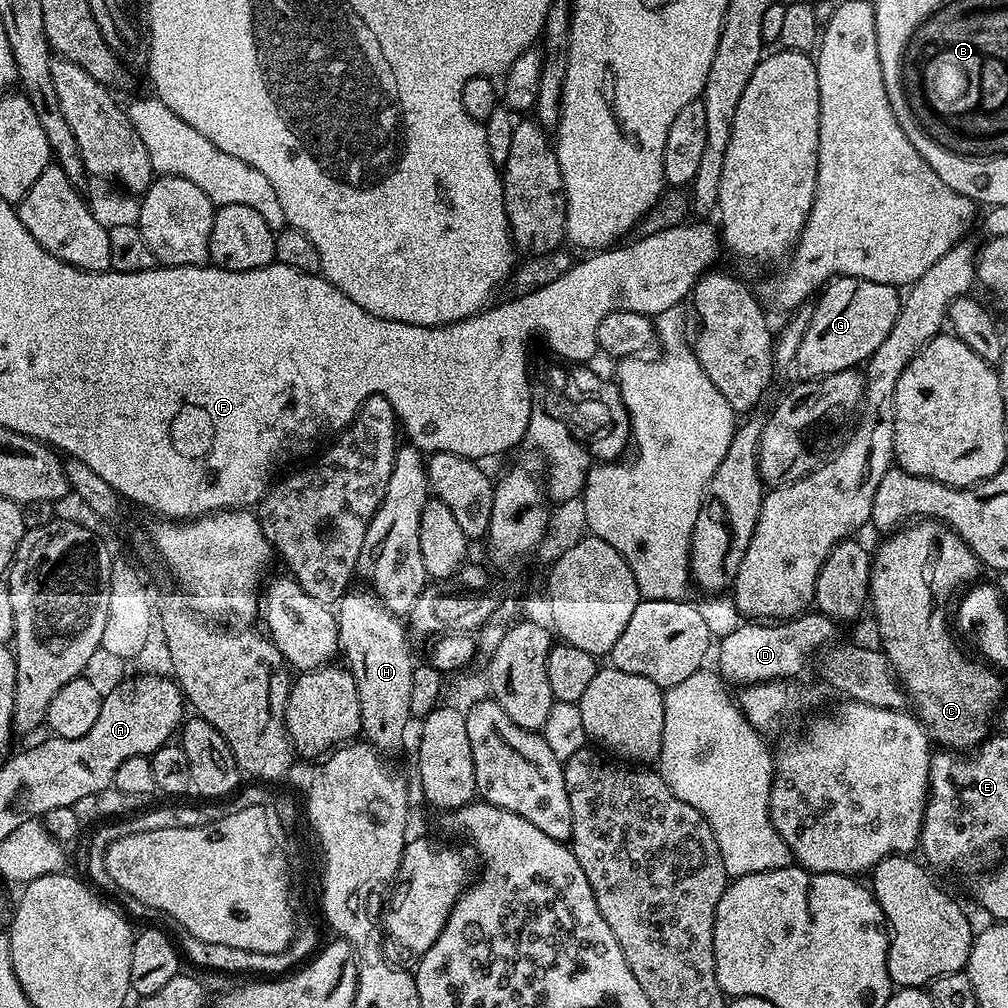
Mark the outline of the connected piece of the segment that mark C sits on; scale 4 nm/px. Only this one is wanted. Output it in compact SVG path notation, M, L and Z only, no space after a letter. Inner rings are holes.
M917 519L907 526L895 529L881 540L884 541L874 548L868 590L870 612L876 615L876 632L880 635L879 643L884 657L892 663L892 669L908 693L915 715L928 729L929 737L948 750L971 750L988 739L988 723L991 720L993 723L994 713L1005 699L1004 680L1000 677L1003 675L983 659L975 655L967 656L952 633L953 625L948 625L948 599L955 594L956 588L967 589L981 579L980 560L974 550L970 550L968 543L956 533L956 529L940 520Z

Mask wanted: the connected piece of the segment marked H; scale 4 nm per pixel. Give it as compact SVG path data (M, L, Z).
M349 590L338 602L335 609L340 652L343 663L351 672L354 682L358 686L358 702L360 703L360 731L363 739L371 744L377 752L389 754L396 752L404 744L404 735L408 732L408 720L413 719L410 710L410 678L414 667L412 648L408 645L409 631L401 617L392 613L375 591L355 592Z

